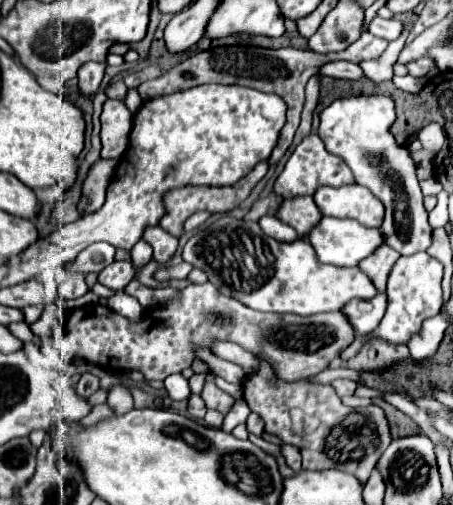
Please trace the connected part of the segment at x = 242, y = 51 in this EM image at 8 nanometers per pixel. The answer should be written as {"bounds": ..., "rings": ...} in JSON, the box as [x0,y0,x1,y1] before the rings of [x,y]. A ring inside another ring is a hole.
{"bounds":[137,32,387,164],"rings":[[[363,32],[363,36],[351,44],[347,50],[337,52],[337,54],[317,54],[313,50],[297,50],[297,48],[279,48],[279,50],[267,50],[267,48],[253,48],[253,46],[221,46],[221,48],[213,48],[207,52],[199,52],[197,56],[191,56],[187,60],[183,60],[181,64],[177,64],[175,68],[171,68],[169,72],[165,72],[161,78],[157,80],[149,80],[143,82],[137,92],[141,96],[141,100],[149,100],[149,98],[157,98],[163,94],[173,94],[173,92],[181,92],[199,84],[237,84],[237,86],[247,86],[265,94],[277,94],[281,100],[285,100],[287,104],[287,122],[279,134],[277,146],[273,148],[273,154],[269,158],[271,164],[279,162],[279,158],[285,154],[285,150],[289,148],[293,134],[299,126],[299,114],[303,108],[303,90],[305,84],[311,76],[317,74],[317,68],[321,68],[321,64],[333,62],[333,60],[349,60],[349,62],[363,62],[363,60],[371,60],[383,54],[383,50],[387,48],[387,40],[375,38],[369,32]]]}

